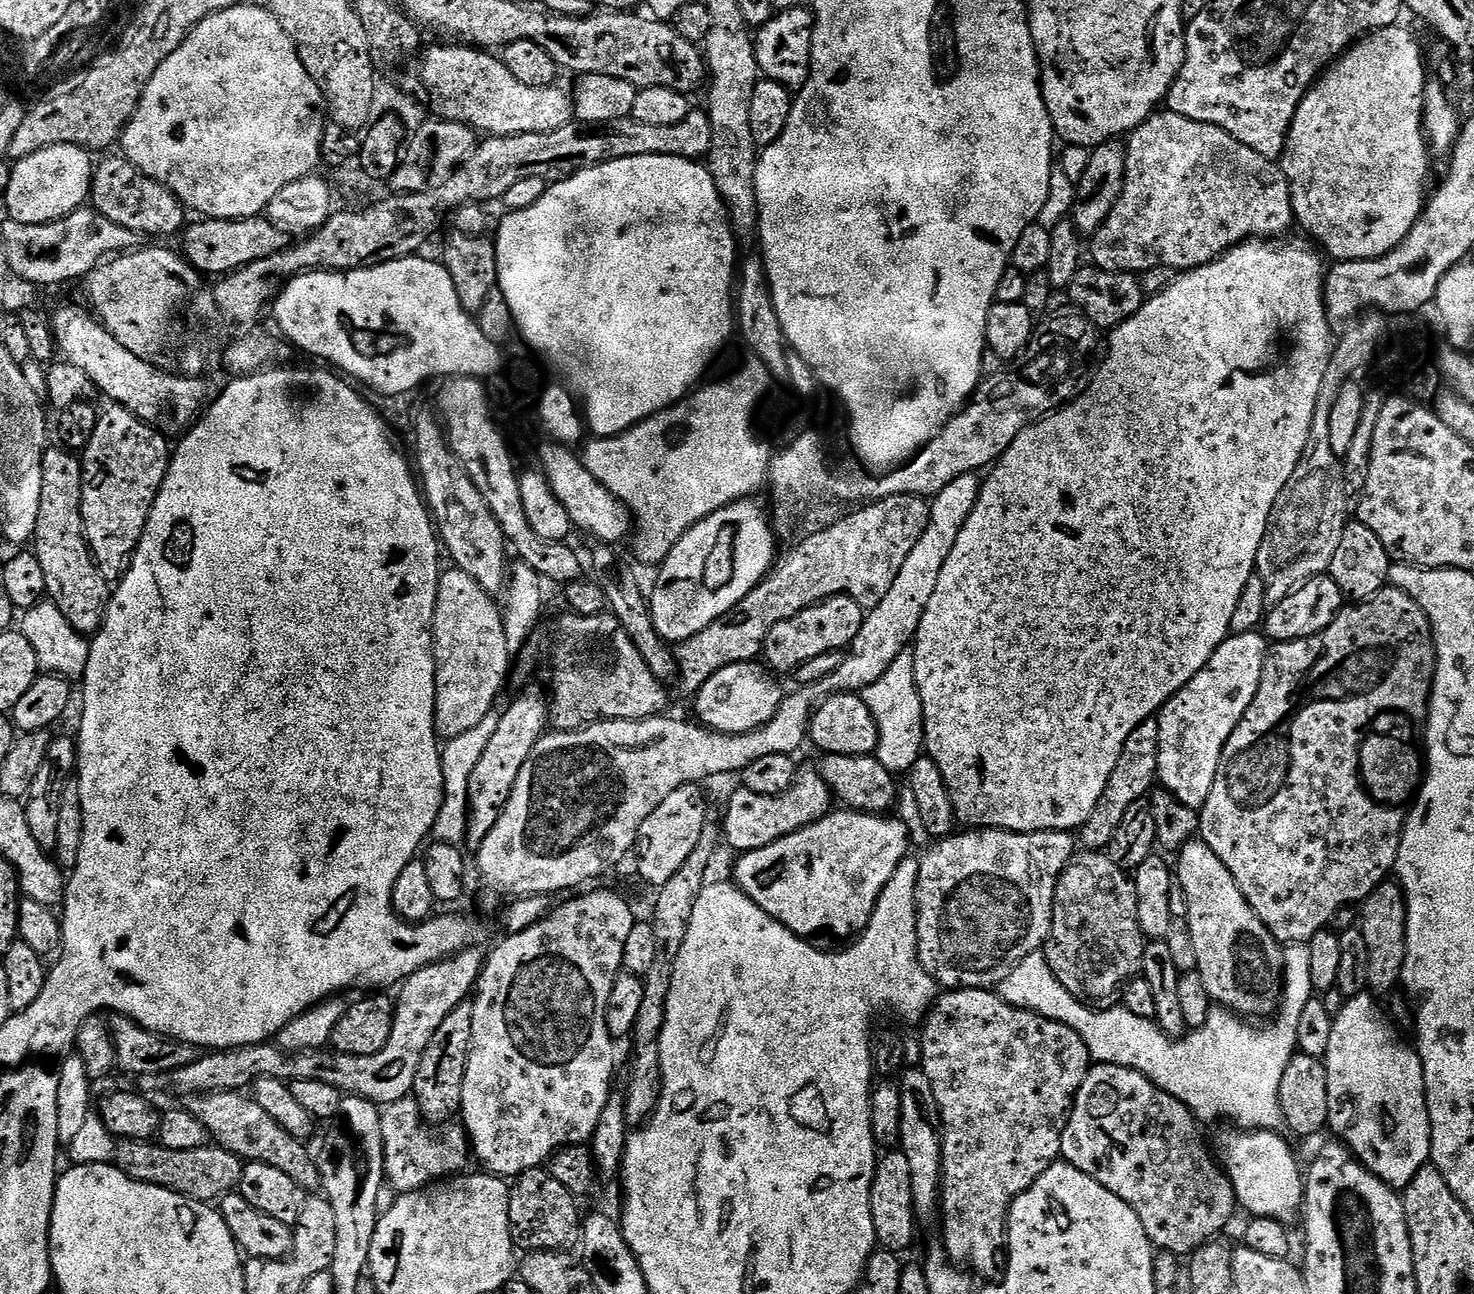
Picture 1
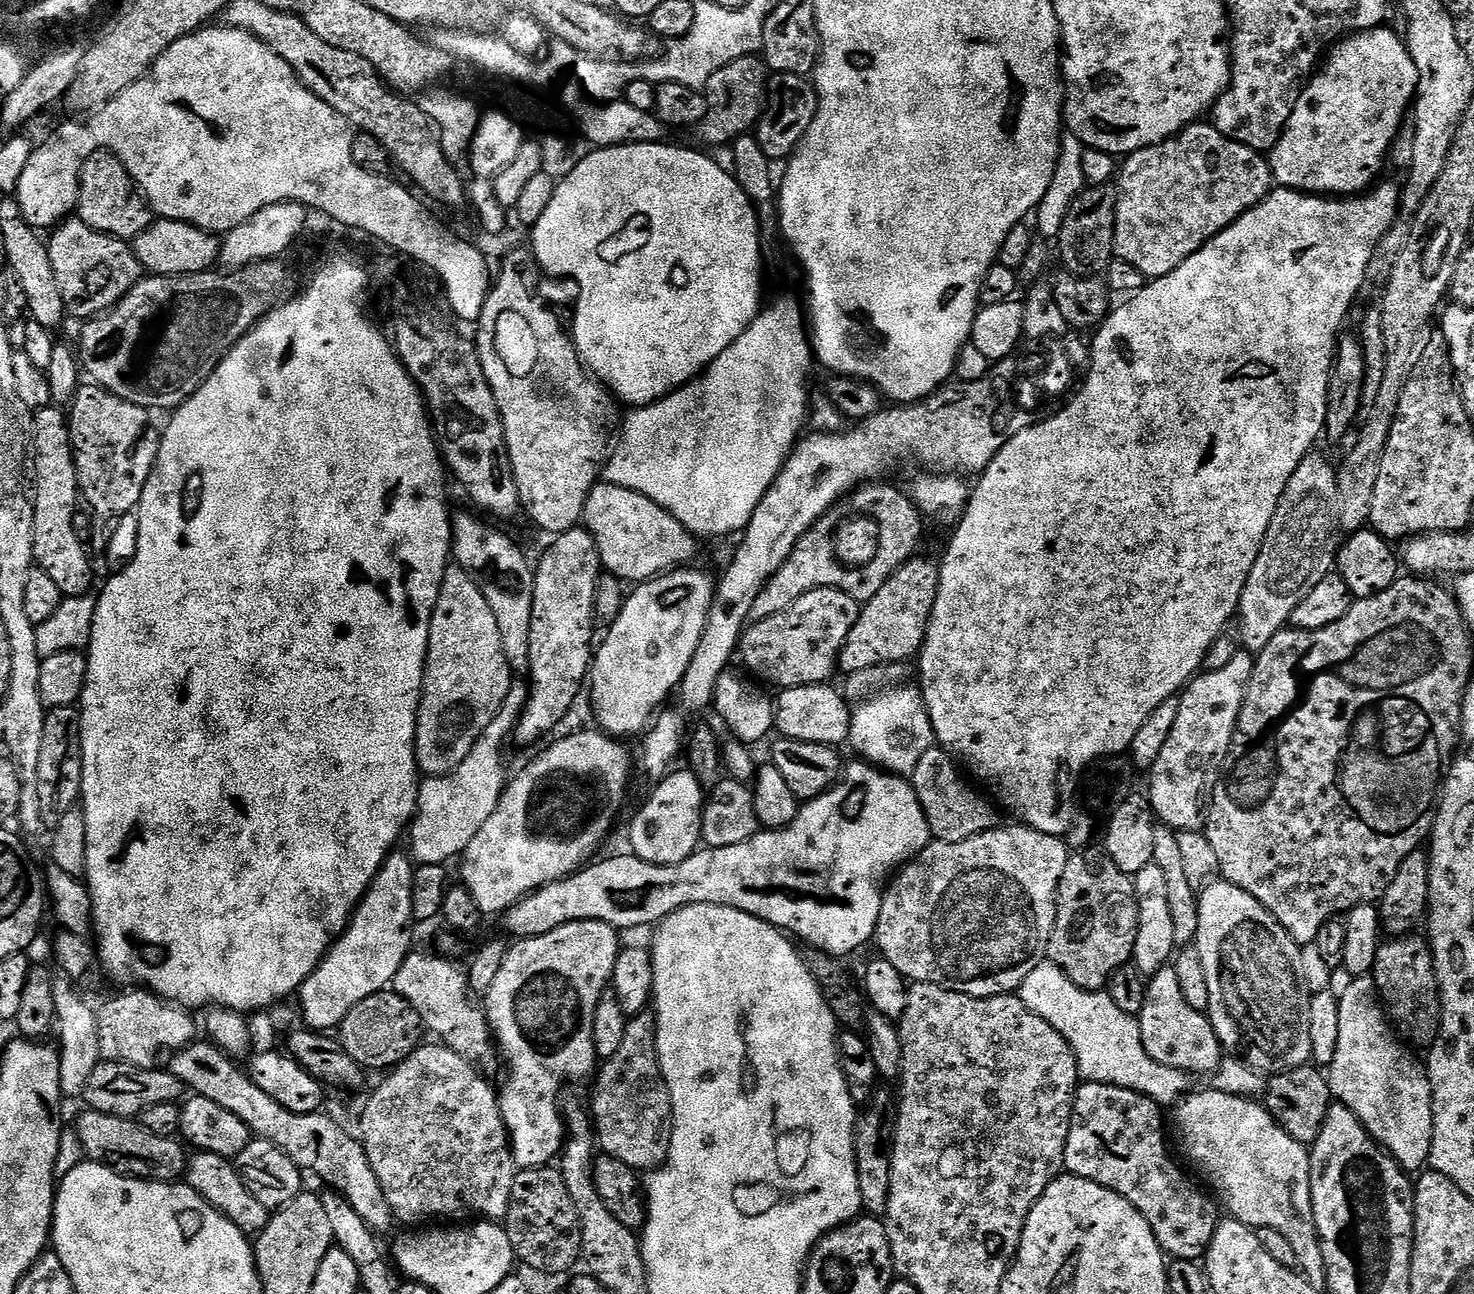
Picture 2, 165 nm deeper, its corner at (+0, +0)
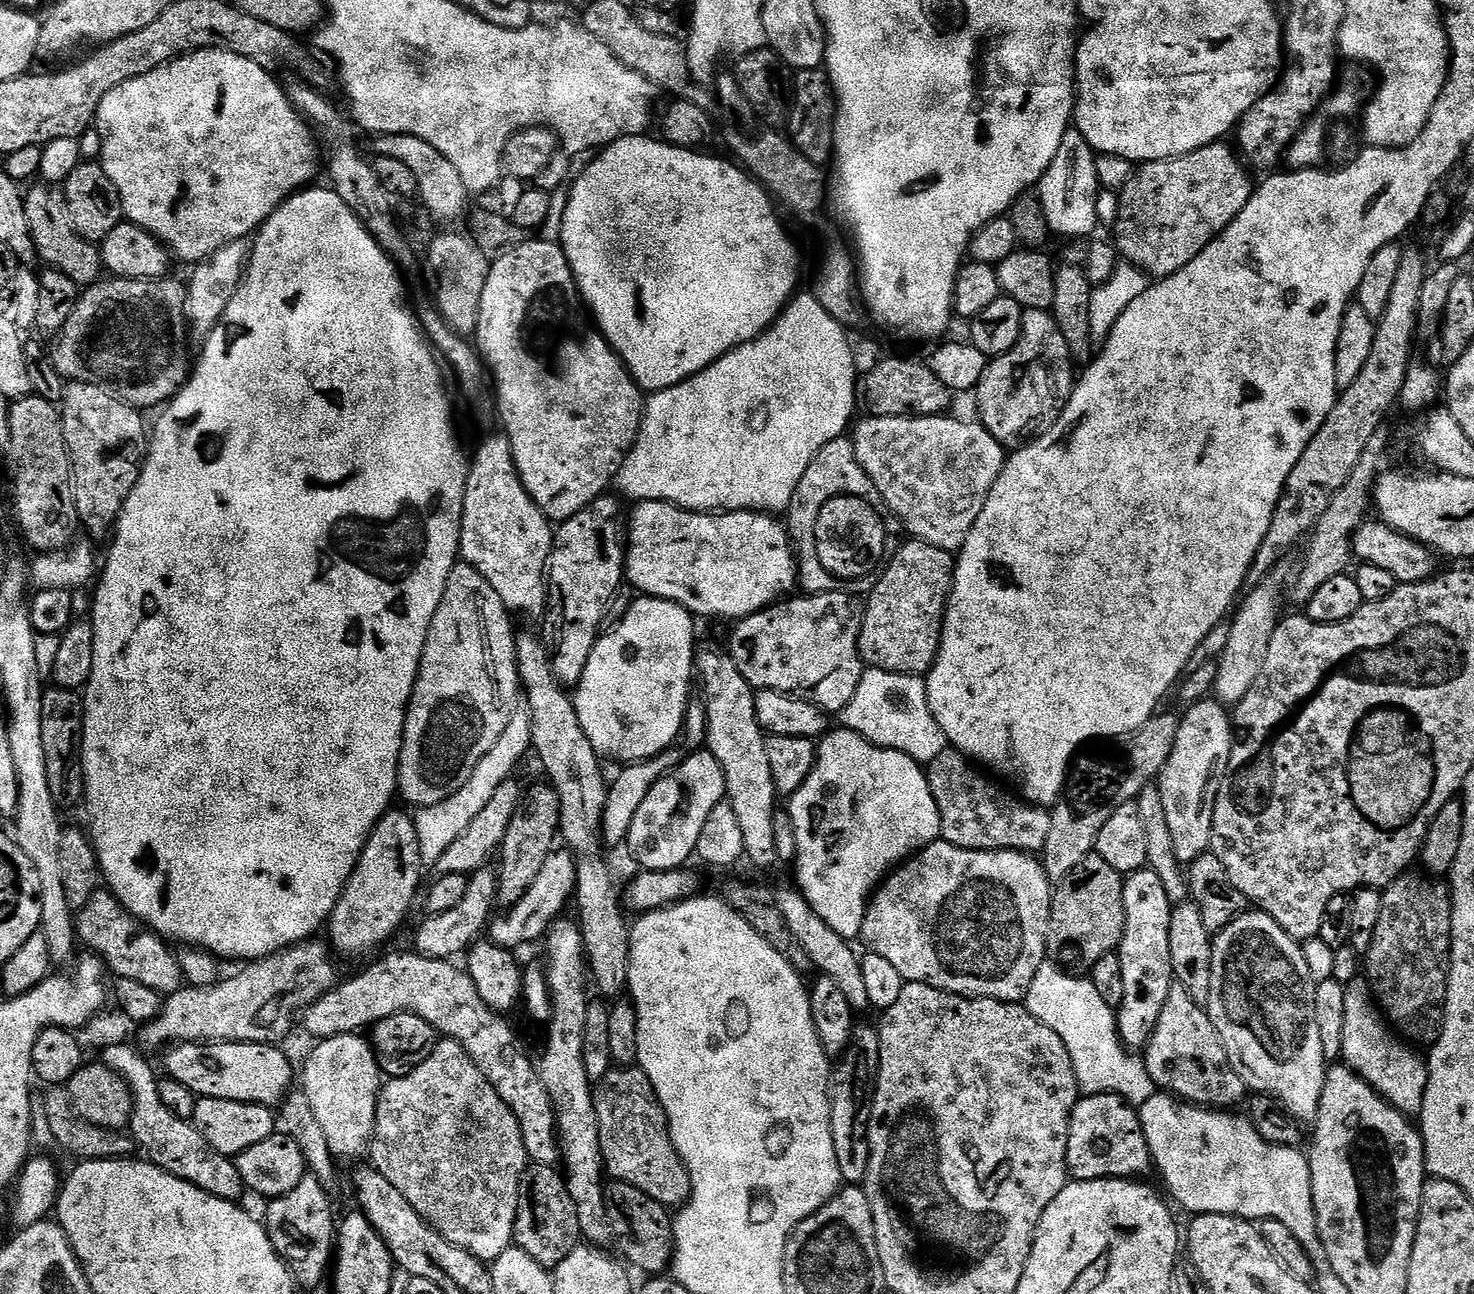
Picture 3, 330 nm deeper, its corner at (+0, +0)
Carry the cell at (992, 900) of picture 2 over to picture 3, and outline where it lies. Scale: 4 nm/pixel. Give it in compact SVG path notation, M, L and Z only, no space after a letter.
M943 838L928 848L917 852L915 856L899 865L877 887L873 897L868 902L866 918L862 922L859 939L864 940L868 952L873 952L895 967L905 982L910 984L925 984L934 986L943 992L953 992L956 996L979 998L982 1000L1004 1000L1008 1004L1023 1001L1028 994L1028 987L1034 982L1040 967L1046 963L1048 955L1048 927L1052 913L1052 893L1054 885L1049 882L1043 863L1035 855L1027 852L979 852L966 850L953 844L948 844Z

